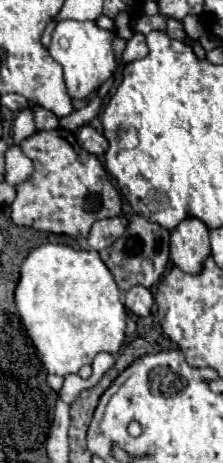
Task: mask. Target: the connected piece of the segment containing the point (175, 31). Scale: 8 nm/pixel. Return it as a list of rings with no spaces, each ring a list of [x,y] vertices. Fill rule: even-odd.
[[[172,16],[166,18],[166,32],[170,38],[176,38],[176,40],[184,40],[186,38],[186,32],[184,32],[184,24]]]

